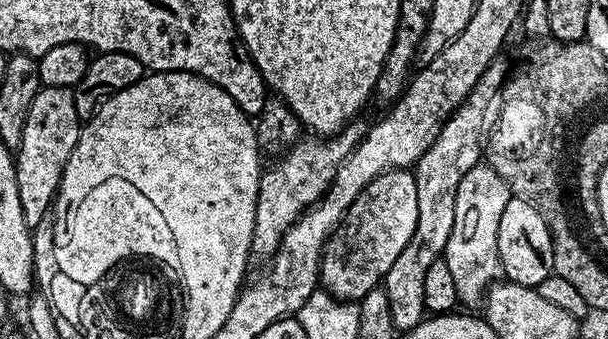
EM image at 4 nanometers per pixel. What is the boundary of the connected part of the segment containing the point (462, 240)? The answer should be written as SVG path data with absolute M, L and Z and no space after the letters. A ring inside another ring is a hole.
M489 163L474 165L472 171L464 175L456 191L456 215L444 259L448 263L448 271L452 271L452 280L456 283L458 299L463 306L474 305L477 301L479 304L485 298L486 290L503 276L497 251L497 231L500 215L511 196L511 186Z

